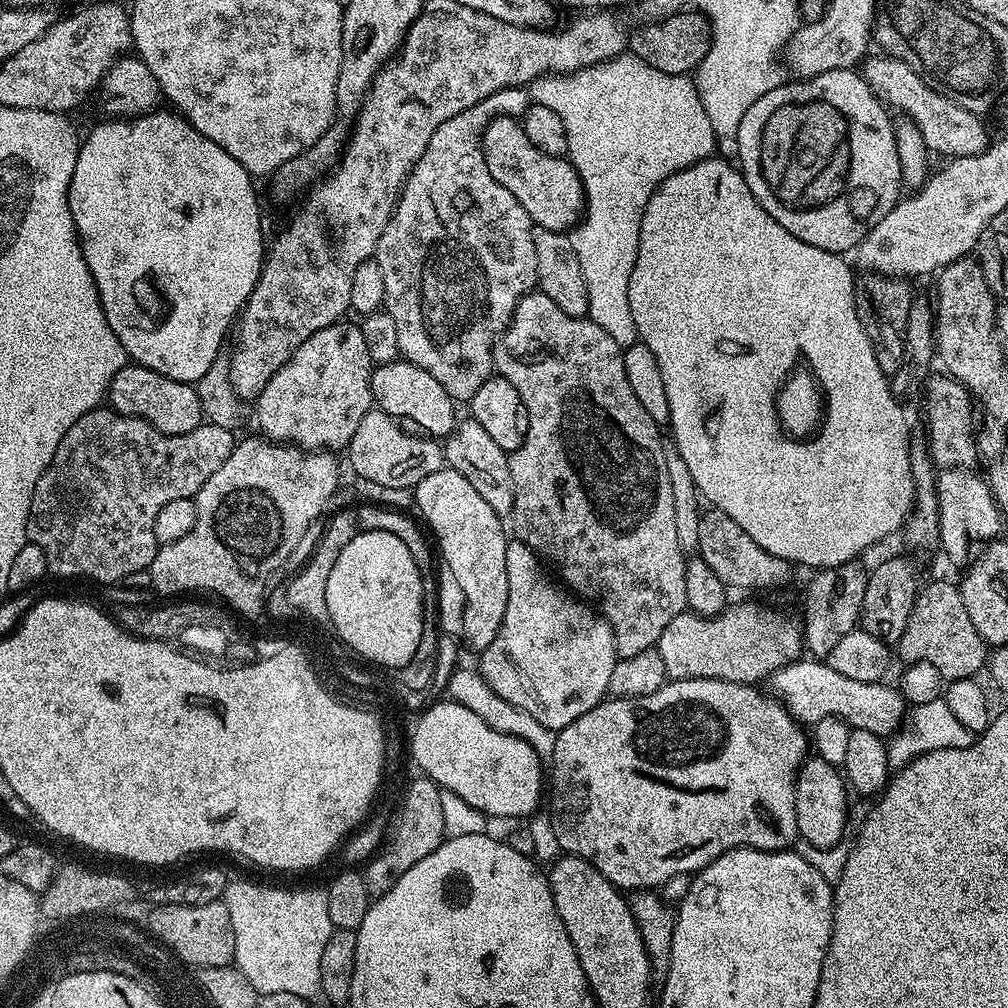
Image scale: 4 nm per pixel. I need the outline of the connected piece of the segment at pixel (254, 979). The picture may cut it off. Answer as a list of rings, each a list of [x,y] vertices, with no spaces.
[[[248,880],[229,881],[222,903],[230,914],[234,930],[233,963],[254,986],[257,995],[274,993],[297,994],[310,1000],[320,992],[322,953],[333,934],[330,922],[328,893],[320,888],[278,888]]]

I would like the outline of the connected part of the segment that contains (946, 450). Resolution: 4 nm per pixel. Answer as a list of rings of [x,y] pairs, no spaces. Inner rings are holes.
[[[947,374],[929,375],[926,380],[924,412],[928,415],[928,453],[937,469],[972,468],[978,460],[978,416],[968,389]],[[928,388],[928,393],[927,392]],[[973,412],[973,413],[972,413]]]

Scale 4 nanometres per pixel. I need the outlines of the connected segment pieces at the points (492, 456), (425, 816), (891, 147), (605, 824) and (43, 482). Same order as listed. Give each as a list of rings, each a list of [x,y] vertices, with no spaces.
[[[471,418],[461,419],[452,433],[443,441],[444,459],[447,467],[458,470],[462,478],[470,478],[470,486],[486,498],[490,510],[497,512],[501,518],[508,518],[512,515],[514,506],[514,482],[510,478],[510,466],[508,465],[509,453],[502,450],[502,446],[496,445],[478,426],[478,422]]]
[[[419,778],[408,789],[404,788],[402,799],[398,805],[398,815],[390,828],[386,843],[376,855],[363,865],[362,875],[366,882],[369,897],[375,898],[386,894],[410,866],[422,862],[426,854],[434,854],[438,846],[443,844],[446,835],[443,824],[441,789],[435,782],[427,778]]]
[[[850,68],[826,70],[826,74],[796,78],[791,82],[793,84],[783,82],[776,89],[764,94],[762,98],[754,102],[750,110],[746,111],[746,114],[742,117],[737,132],[738,167],[744,173],[754,198],[758,198],[762,210],[766,210],[766,214],[770,214],[770,218],[774,218],[774,222],[778,222],[778,226],[782,226],[787,232],[794,234],[794,238],[798,238],[810,246],[818,246],[818,250],[848,254],[851,248],[853,251],[859,245],[865,234],[874,225],[882,222],[882,218],[886,218],[886,214],[890,214],[892,207],[901,199],[902,181],[900,167],[898,166],[898,146],[896,145],[894,120],[893,117],[888,117],[889,109],[872,92],[871,87],[859,71]]]
[[[714,678],[668,680],[654,694],[645,696],[612,696],[600,701],[594,710],[586,710],[570,726],[556,732],[554,750],[550,757],[550,815],[554,835],[558,837],[561,853],[588,860],[621,890],[656,890],[676,874],[695,874],[722,854],[735,848],[757,848],[763,852],[782,852],[797,843],[800,831],[794,810],[796,775],[810,752],[810,736],[799,720],[784,707],[775,695],[759,692],[759,687]]]
[[[101,406],[82,414],[82,418],[78,418],[78,422],[74,422],[74,426],[66,430],[66,438],[58,442],[58,450],[50,466],[46,466],[42,478],[38,478],[34,486],[34,498],[30,502],[28,538],[31,543],[38,545],[42,554],[46,554],[49,573],[53,577],[55,575],[81,576],[84,580],[97,580],[100,586],[107,586],[119,585],[128,574],[151,569],[158,547],[154,534],[154,522],[157,521],[162,506],[166,506],[166,502],[174,502],[174,498],[186,498],[187,500],[195,498],[198,490],[202,490],[202,486],[206,486],[206,482],[210,482],[210,477],[222,466],[222,462],[233,459],[232,447],[235,446],[236,440],[232,436],[235,436],[233,429],[223,428],[211,422],[201,422],[197,428],[190,430],[190,434],[174,434],[173,436],[162,434],[145,420],[139,420],[137,416],[124,416],[121,412],[112,411],[108,406]]]

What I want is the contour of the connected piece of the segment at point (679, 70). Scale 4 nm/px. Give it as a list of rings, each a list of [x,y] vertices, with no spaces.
[[[681,10],[664,20],[653,20],[641,23],[641,28],[631,29],[628,48],[631,55],[642,58],[654,70],[662,70],[662,74],[687,77],[695,73],[696,68],[711,48],[711,22],[699,10]]]

